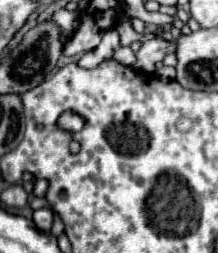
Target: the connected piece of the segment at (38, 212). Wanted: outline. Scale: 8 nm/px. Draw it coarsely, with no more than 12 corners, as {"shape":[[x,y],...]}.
{"shape":[[35,209],[33,223],[41,231],[51,231],[53,211]]}

